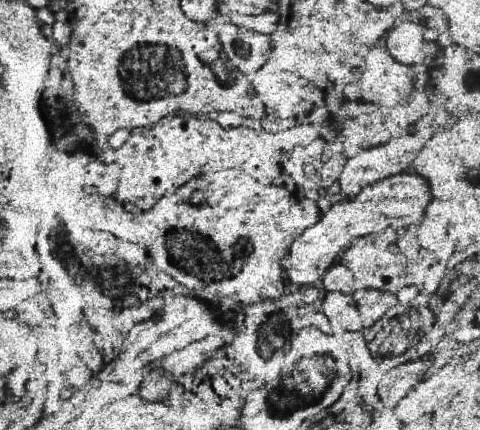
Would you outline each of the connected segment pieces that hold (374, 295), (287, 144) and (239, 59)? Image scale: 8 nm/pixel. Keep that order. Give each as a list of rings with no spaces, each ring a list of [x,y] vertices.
[[[369,287],[355,291],[353,301],[357,303],[357,307],[361,311],[363,327],[371,327],[389,309],[389,303],[395,305],[395,299],[387,291],[369,289]]]
[[[196,116],[190,117],[173,117],[171,121],[167,121],[167,123],[163,123],[163,125],[157,125],[157,127],[151,127],[151,129],[147,129],[145,133],[139,133],[139,135],[131,135],[131,139],[127,141],[127,145],[123,145],[119,151],[117,151],[117,159],[115,159],[115,163],[117,163],[117,167],[119,167],[119,175],[121,175],[121,181],[119,181],[119,189],[117,189],[117,193],[115,193],[115,199],[119,201],[119,203],[133,203],[133,205],[137,205],[139,209],[143,209],[143,211],[149,211],[161,197],[165,197],[165,195],[171,195],[171,193],[175,193],[179,187],[183,187],[185,183],[189,183],[191,179],[195,179],[195,177],[201,177],[201,175],[209,175],[209,173],[213,173],[213,171],[223,171],[223,169],[241,169],[241,173],[245,173],[245,177],[253,177],[253,181],[257,181],[257,183],[261,183],[261,185],[269,185],[269,183],[273,183],[273,179],[277,177],[277,173],[279,173],[279,165],[283,163],[283,159],[287,157],[287,153],[293,149],[293,147],[308,146],[313,140],[318,138],[319,131],[318,127],[313,124],[306,125],[296,125],[283,133],[267,133],[267,131],[263,131],[263,129],[241,129],[241,127],[231,127],[231,129],[221,129],[215,121],[211,121],[211,119],[205,119],[205,121],[201,121],[201,118]]]
[[[225,17],[217,23],[217,35],[221,51],[239,73],[249,77],[265,63],[269,53],[269,37],[239,29]]]

